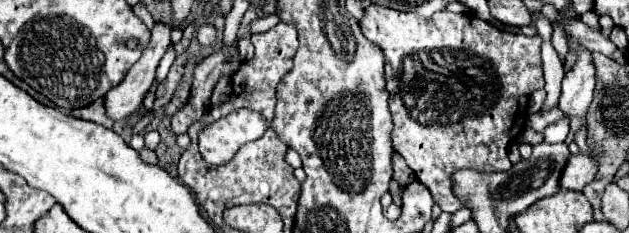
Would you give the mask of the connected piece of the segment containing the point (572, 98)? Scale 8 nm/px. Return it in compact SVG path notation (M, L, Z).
M568 41L570 47L578 47L580 55L574 63L574 67L564 75L562 79L562 95L560 95L560 111L566 117L578 117L584 119L588 105L592 101L594 91L594 65L590 51L584 49L578 41Z

